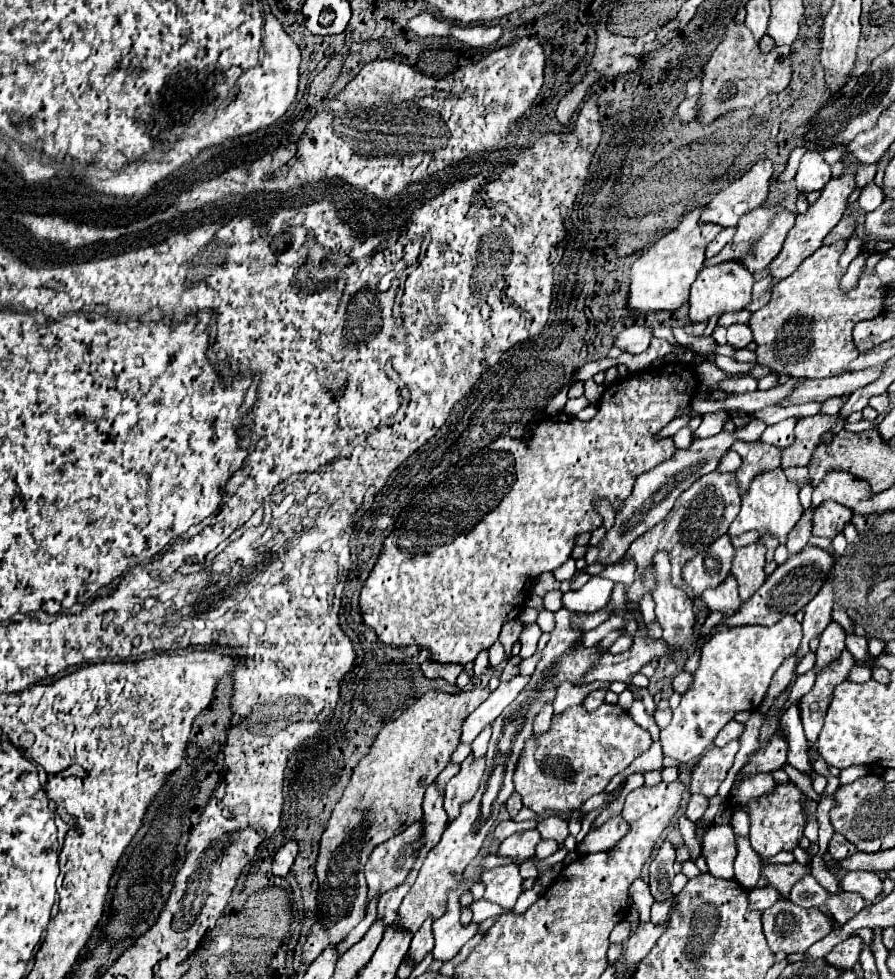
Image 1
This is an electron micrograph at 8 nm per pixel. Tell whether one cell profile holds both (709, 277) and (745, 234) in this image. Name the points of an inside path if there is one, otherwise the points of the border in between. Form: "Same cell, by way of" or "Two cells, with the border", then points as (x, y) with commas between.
Two cells, with the border (703, 268), (723, 264), (724, 262), (734, 261), (740, 263), (742, 266), (745, 266), (746, 270), (749, 270), (750, 274), (753, 274), (756, 278)

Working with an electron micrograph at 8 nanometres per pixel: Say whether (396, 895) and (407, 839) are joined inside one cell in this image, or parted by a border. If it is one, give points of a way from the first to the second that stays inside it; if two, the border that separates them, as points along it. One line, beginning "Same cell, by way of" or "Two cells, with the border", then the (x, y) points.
Two cells, with the border (378, 899), (382, 897), (382, 894), (398, 889), (406, 882), (407, 877), (409, 877), (413, 870), (414, 864), (417, 863), (421, 849), (424, 848)

